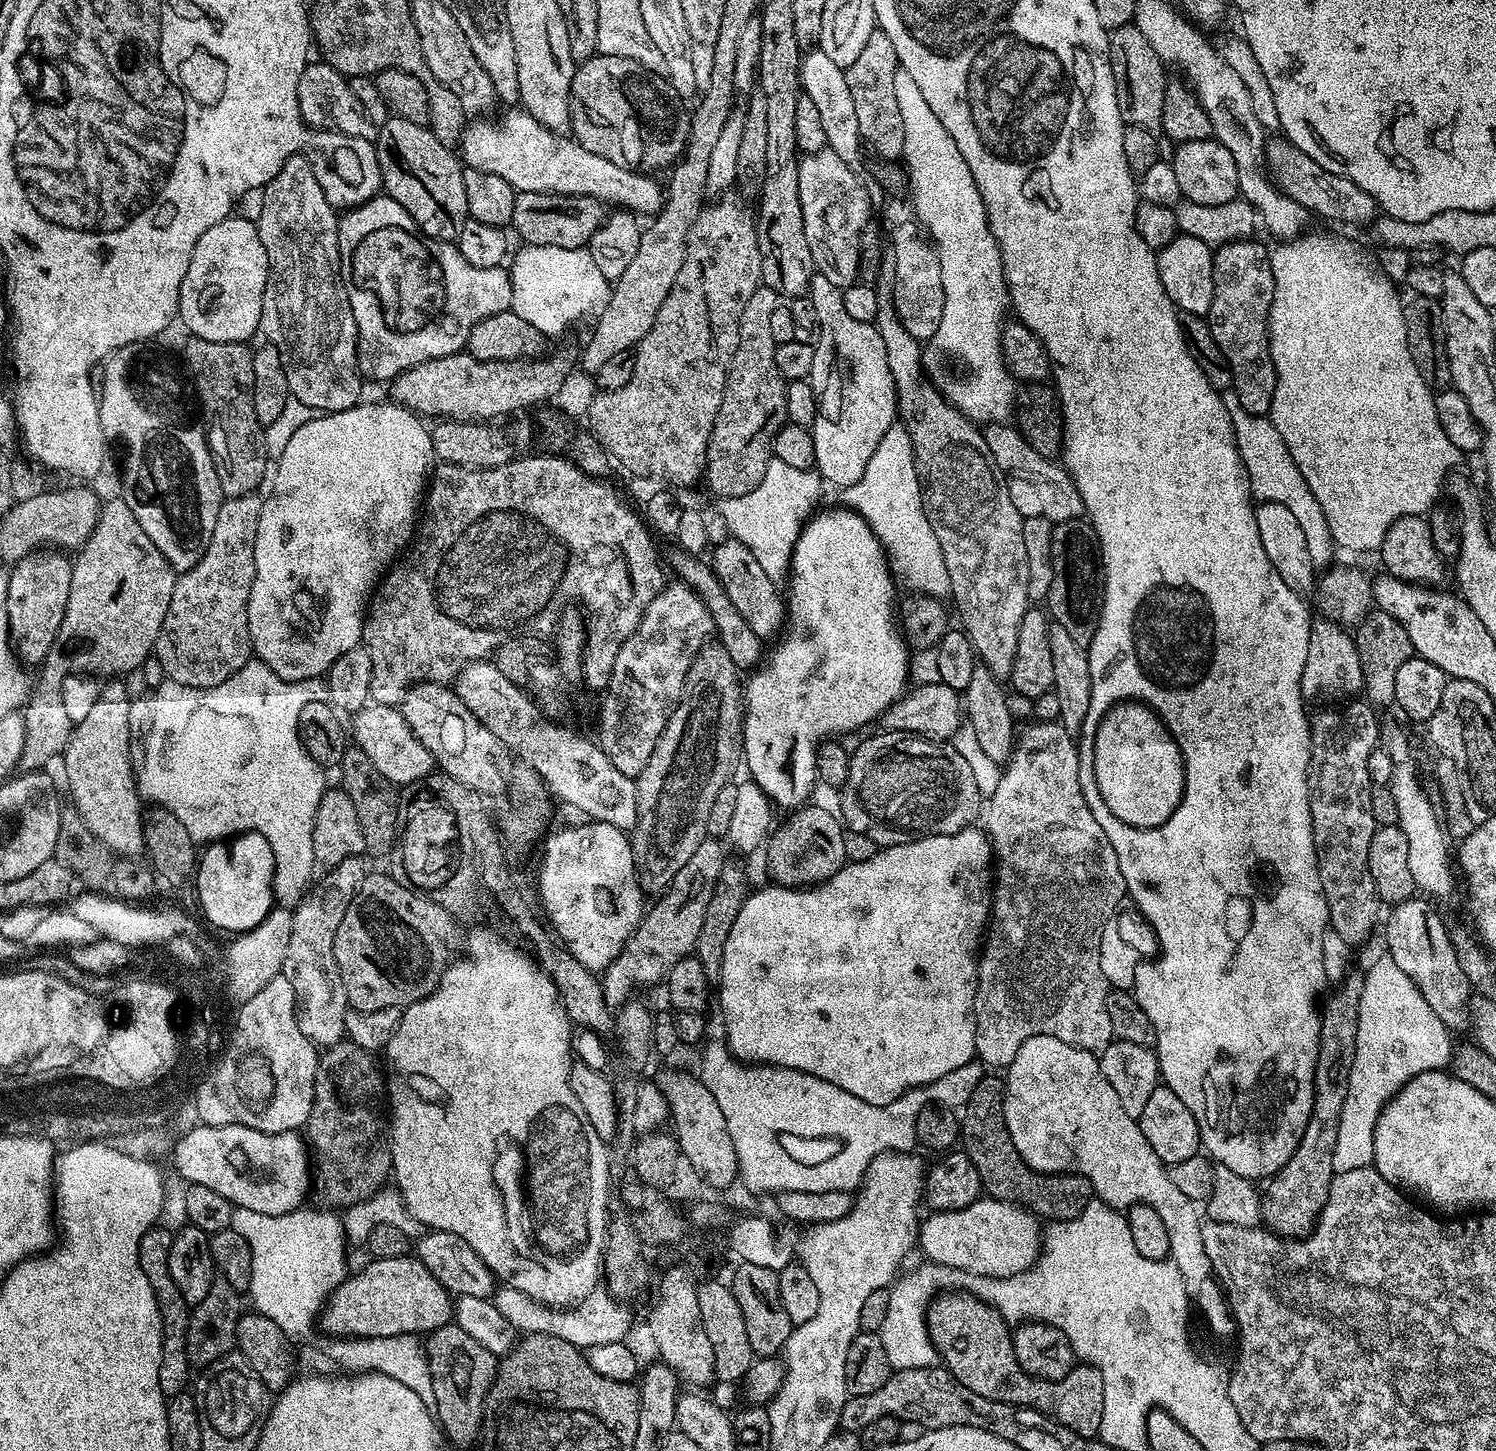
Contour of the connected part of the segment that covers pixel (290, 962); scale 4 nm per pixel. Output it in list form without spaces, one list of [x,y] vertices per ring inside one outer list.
[[[352,856],[339,862],[311,885],[310,891],[292,912],[290,946],[286,949],[282,974],[294,990],[298,1030],[324,1050],[345,1039],[344,1019],[349,1006],[342,974],[338,974],[338,962],[334,962],[334,934],[338,934],[338,925],[364,881],[366,869],[362,861],[360,856]]]

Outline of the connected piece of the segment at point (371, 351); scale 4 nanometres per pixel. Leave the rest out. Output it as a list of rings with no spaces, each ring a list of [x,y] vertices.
[[[377,194],[365,204],[359,204],[357,208],[349,208],[339,217],[338,246],[340,247],[340,273],[346,286],[346,294],[350,298],[350,310],[354,310],[354,322],[358,326],[358,338],[356,339],[356,367],[360,369],[361,377],[372,380],[384,380],[391,382],[399,372],[406,371],[416,364],[427,360],[446,358],[455,352],[463,352],[467,349],[470,332],[482,318],[490,318],[490,314],[507,312],[512,307],[512,277],[507,267],[479,268],[470,266],[466,258],[456,249],[455,243],[447,240],[435,240],[429,236],[416,232],[408,211],[394,198],[387,194]]]

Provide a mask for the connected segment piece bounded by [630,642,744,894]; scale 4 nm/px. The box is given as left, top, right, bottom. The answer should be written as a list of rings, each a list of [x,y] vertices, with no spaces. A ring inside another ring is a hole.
[[[718,642],[705,643],[700,649],[700,653],[694,658],[694,662],[690,666],[690,670],[686,674],[686,682],[684,689],[680,695],[680,701],[676,703],[676,708],[670,714],[670,718],[666,722],[666,726],[662,730],[662,734],[658,738],[658,742],[654,746],[654,754],[650,754],[650,762],[646,762],[646,766],[642,766],[642,774],[635,777],[636,781],[636,802],[637,802],[637,818],[636,827],[631,833],[632,853],[634,854],[634,862],[636,863],[636,877],[640,879],[640,889],[646,894],[662,894],[670,886],[670,882],[674,878],[674,874],[678,874],[678,870],[682,870],[682,866],[686,866],[686,861],[694,854],[694,850],[698,850],[698,846],[702,846],[702,842],[709,839],[707,832],[707,823],[709,821],[710,806],[714,803],[714,798],[718,795],[718,790],[722,786],[733,783],[736,767],[742,764],[742,737],[744,735],[744,698],[742,695],[742,676],[738,669],[734,666],[734,662],[730,662],[730,654],[726,654],[726,650]]]

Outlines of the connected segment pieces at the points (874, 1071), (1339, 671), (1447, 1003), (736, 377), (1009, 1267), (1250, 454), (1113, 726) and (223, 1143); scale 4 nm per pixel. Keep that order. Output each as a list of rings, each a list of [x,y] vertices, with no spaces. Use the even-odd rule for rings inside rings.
[[[969,826],[954,834],[938,834],[918,838],[914,842],[895,844],[892,848],[880,848],[874,854],[874,858],[866,858],[866,862],[857,864],[845,863],[828,880],[811,886],[785,886],[779,882],[769,883],[769,888],[760,888],[749,891],[742,910],[738,910],[738,918],[734,918],[734,926],[730,930],[730,938],[726,938],[726,950],[722,954],[720,963],[720,1012],[724,1015],[724,1032],[728,1049],[737,1060],[751,1062],[761,1066],[775,1066],[789,1068],[790,1070],[802,1070],[806,1074],[814,1074],[814,1078],[822,1078],[826,1082],[834,1082],[842,1090],[854,1094],[854,1098],[862,1098],[862,1102],[870,1102],[870,1106],[886,1106],[898,1098],[902,1098],[913,1088],[924,1088],[927,1084],[934,1083],[938,1078],[945,1076],[950,1070],[958,1070],[958,1066],[964,1066],[976,1056],[976,1015],[974,1014],[974,998],[976,997],[976,966],[978,953],[982,947],[982,941],[986,935],[988,918],[992,914],[992,889],[994,876],[990,869],[993,867],[992,843],[988,841],[988,833],[976,826]]]
[[[1327,618],[1313,621],[1310,648],[1307,651],[1306,666],[1303,667],[1300,689],[1305,701],[1334,702],[1353,699],[1363,691],[1361,660],[1358,658],[1355,639],[1341,625]],[[1356,695],[1357,696],[1354,696]]]
[[[1424,898],[1403,900],[1391,909],[1392,917],[1384,928],[1387,955],[1402,969],[1402,974],[1418,986],[1424,1001],[1432,1007],[1434,1014],[1438,1014],[1438,1018],[1442,1018],[1449,1032],[1467,1033],[1472,1022],[1468,1002],[1474,989],[1468,983],[1466,974],[1462,974],[1462,966],[1458,966],[1458,954],[1452,945],[1450,928],[1444,925],[1443,918],[1431,908],[1433,905],[1427,899],[1420,899]]]
[[[761,284],[746,302],[738,322],[738,346],[728,367],[726,390],[722,394],[722,406],[718,406],[718,418],[714,418],[702,477],[716,498],[729,500],[741,497],[762,482],[766,466],[773,459],[774,434],[778,434],[781,426],[787,423],[788,384],[778,370],[777,344],[770,335],[771,315],[779,304],[777,293],[768,285]]]
[[[981,1198],[962,1210],[925,1215],[918,1228],[918,1244],[919,1247],[924,1247],[924,1252],[928,1255],[925,1257],[931,1263],[957,1268],[971,1276],[1010,1278],[1014,1274],[1022,1274],[1036,1263],[1042,1251],[1042,1224],[1027,1208],[1001,1200]]]
[[[1235,390],[1223,393],[1223,398],[1230,414],[1230,422],[1234,426],[1238,454],[1250,478],[1253,497],[1260,502],[1278,502],[1278,506],[1286,506],[1286,510],[1291,510],[1306,538],[1310,558],[1317,569],[1327,569],[1333,563],[1332,552],[1334,553],[1330,526],[1326,526],[1326,514],[1322,514],[1322,506],[1318,506],[1318,500],[1314,498],[1314,494],[1310,494],[1310,486],[1306,486],[1306,478],[1302,478],[1302,470],[1298,470],[1282,434],[1278,434],[1268,416],[1250,414],[1250,410],[1246,410],[1242,402],[1238,402]]]
[[[1139,702],[1116,704],[1102,718],[1094,738],[1094,778],[1098,778],[1098,794],[1110,806],[1114,818],[1122,818],[1135,828],[1157,828],[1178,810],[1184,793],[1184,759],[1178,742],[1168,733],[1159,716]]]
[[[200,1124],[185,1131],[176,1142],[180,1148],[180,1157],[175,1160],[175,1171],[184,1175],[188,1184],[201,1184],[210,1186],[210,1190],[218,1190],[218,1194],[222,1194],[222,1198],[229,1200],[236,1208],[258,1210],[258,1214],[277,1216],[297,1211],[309,1199],[310,1189],[314,1184],[314,1172],[310,1167],[310,1152],[306,1147],[305,1137],[299,1131],[270,1134],[241,1124]]]

